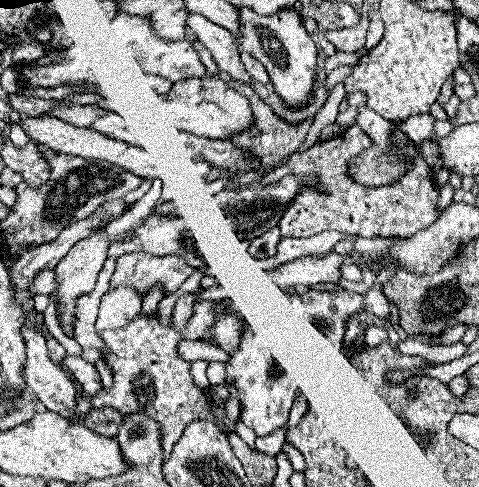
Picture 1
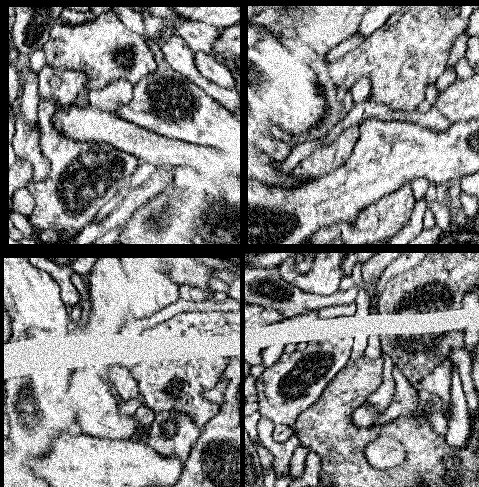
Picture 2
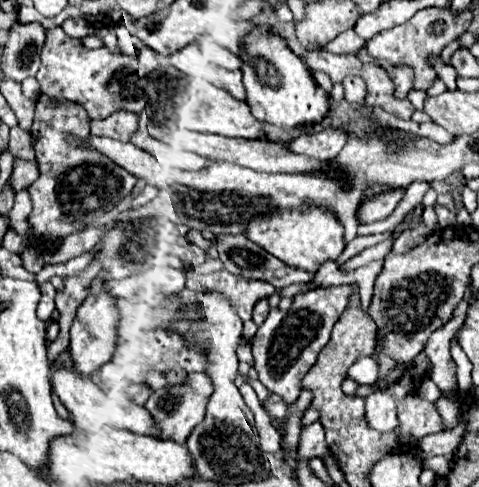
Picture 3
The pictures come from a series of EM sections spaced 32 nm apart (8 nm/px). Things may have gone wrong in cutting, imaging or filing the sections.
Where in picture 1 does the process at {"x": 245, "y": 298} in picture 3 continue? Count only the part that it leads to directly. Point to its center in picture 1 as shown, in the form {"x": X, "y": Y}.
{"x": 151, "y": 377}

